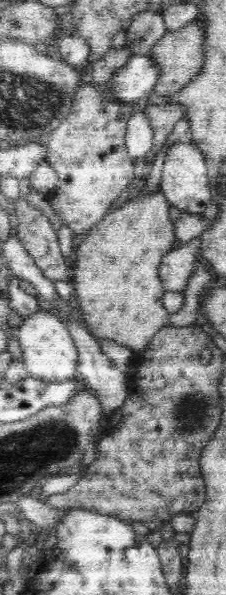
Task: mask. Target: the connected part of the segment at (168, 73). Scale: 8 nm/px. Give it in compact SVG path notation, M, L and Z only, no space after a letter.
M191 21L183 28L167 32L151 48L149 57L161 70L160 80L153 90L158 96L175 96L181 88L196 80L205 65L205 31L199 22Z

